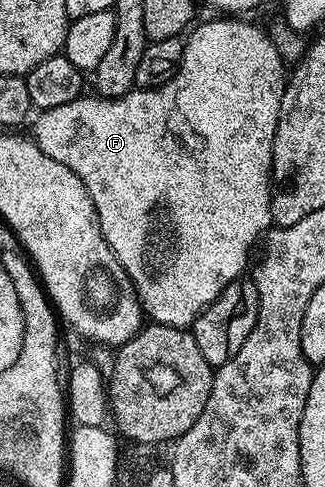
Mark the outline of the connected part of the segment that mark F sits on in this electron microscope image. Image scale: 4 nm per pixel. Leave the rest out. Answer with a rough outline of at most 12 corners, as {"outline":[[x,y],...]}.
{"outline":[[198,22],[163,86],[32,120],[153,323],[273,223],[287,63]]}

